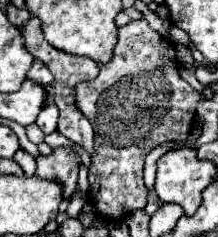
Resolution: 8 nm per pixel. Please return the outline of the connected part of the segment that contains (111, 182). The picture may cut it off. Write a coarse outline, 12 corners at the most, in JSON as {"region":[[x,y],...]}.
{"region":[[145,18],[75,86],[95,130],[89,198],[145,208],[143,158],[187,140],[201,96]]}

